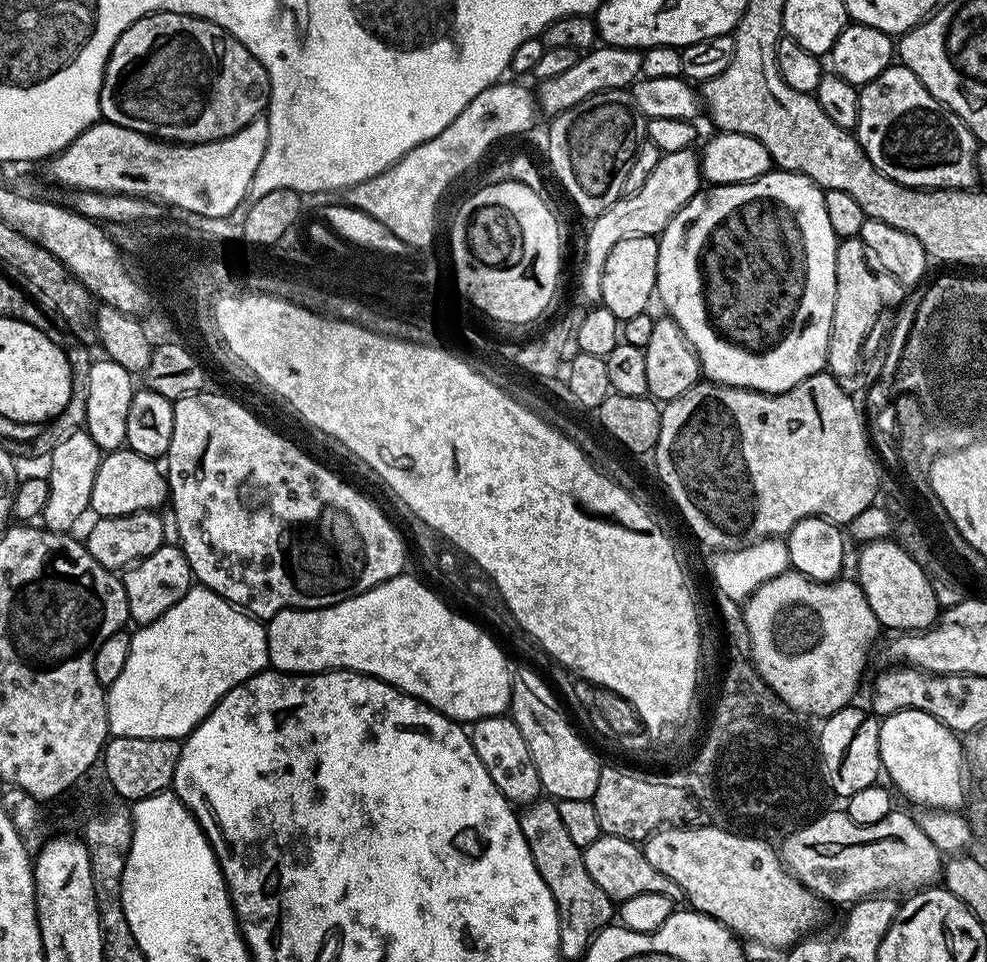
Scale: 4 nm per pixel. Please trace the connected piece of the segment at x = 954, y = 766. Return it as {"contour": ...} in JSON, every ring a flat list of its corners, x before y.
{"contour":[[902,710,880,720,883,771,892,779,891,787,906,799,913,800,916,806,937,810,963,809,966,804,966,772,962,767,965,760,961,737,922,710]]}

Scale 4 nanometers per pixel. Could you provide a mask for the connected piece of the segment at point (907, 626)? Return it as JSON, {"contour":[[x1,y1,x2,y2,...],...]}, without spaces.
{"contour":[[892,538,882,540,870,540,863,545,860,557,856,560,855,579,859,581,861,590,865,592,866,600,870,604,870,609,874,612,874,617,881,629,897,628,895,631,900,634,911,634,913,632,922,632,926,628,931,628,936,623,936,617,942,611,942,604,936,601,936,588,933,577,922,570,910,554,906,554,903,543,895,544]]}

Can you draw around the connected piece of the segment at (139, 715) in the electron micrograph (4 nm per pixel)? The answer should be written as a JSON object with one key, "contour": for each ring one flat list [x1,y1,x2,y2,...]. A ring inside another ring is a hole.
{"contour":[[194,586,178,603,170,606,162,618,137,627,135,631,131,633,130,658,126,658,126,667,118,674,118,682,111,684,106,692,108,731,112,736,180,740,207,718,212,707,231,688,246,683,270,664,267,627,203,586]]}

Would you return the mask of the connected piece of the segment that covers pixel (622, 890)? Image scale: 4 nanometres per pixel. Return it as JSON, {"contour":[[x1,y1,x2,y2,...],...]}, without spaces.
{"contour":[[601,834,597,840,590,842,588,848,583,849,583,853,590,878,594,878,598,887,606,890,606,894,614,902,634,898,634,894,663,894,664,897,670,898,673,906,685,903,682,886,678,886,678,882,670,882,670,878,666,878,662,870,654,870,654,866,646,862,644,849,637,841]]}

